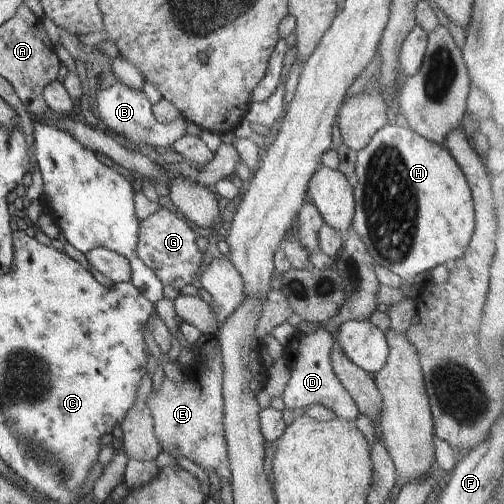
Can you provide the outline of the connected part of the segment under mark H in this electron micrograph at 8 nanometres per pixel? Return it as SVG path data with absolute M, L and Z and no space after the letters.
M388 123L374 133L366 148L357 152L355 172L356 180L353 181L353 192L356 204L351 228L358 234L358 238L364 242L364 246L368 248L368 252L370 252L370 256L374 259L376 265L380 265L390 270L390 272L394 272L406 284L415 284L414 278L419 273L429 272L429 270L440 264L449 265L449 263L460 260L464 256L465 250L470 244L472 234L474 234L474 228L476 228L473 198L462 169L444 146L438 146L438 144L422 138L422 136L416 134L410 127L403 128Z

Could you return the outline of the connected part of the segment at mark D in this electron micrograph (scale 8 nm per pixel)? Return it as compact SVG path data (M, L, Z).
M320 325L312 334L304 335L298 331L298 334L286 345L285 352L288 358L286 366L290 368L290 380L281 399L285 407L296 414L304 415L308 406L319 404L332 410L336 417L355 422L360 414L357 404L338 380L338 376L334 374L332 362L330 362L330 350L334 341L332 334Z

